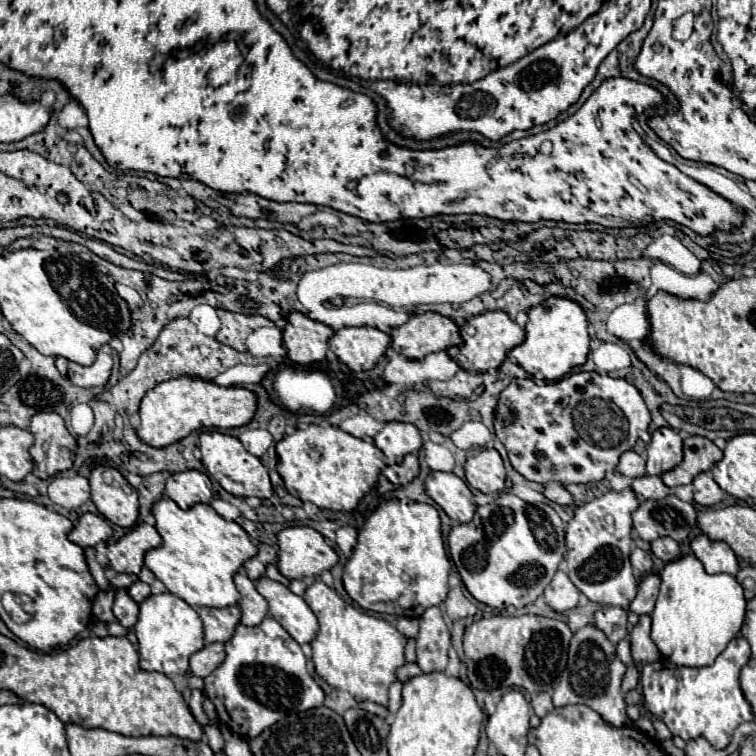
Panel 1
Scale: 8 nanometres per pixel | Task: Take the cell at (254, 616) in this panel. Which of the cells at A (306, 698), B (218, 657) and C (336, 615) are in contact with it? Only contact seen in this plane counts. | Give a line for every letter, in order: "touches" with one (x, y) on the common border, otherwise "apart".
A: touches (254, 625)
B: apart
C: apart

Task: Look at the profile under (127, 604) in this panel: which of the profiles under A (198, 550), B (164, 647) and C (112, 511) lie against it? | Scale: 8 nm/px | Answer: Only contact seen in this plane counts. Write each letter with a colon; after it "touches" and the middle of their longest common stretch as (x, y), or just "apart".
A: apart
B: touches (137, 616)
C: apart

